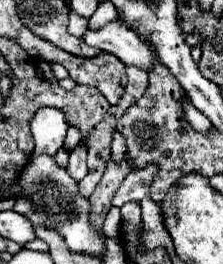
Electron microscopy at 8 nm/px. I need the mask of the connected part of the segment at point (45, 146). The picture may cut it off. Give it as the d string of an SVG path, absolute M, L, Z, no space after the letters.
M41 108L31 120L31 132L35 142L33 154L55 156L65 140L65 132L67 132L65 116L57 112L57 108Z

